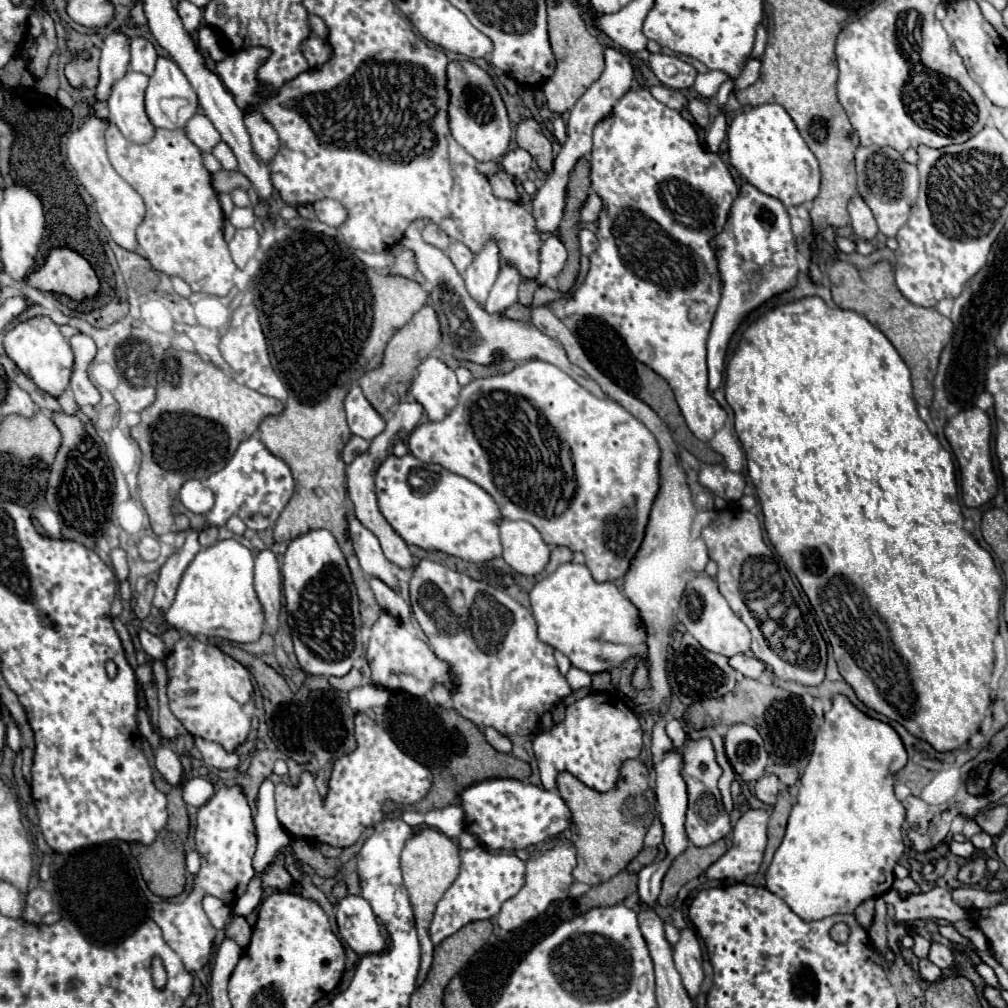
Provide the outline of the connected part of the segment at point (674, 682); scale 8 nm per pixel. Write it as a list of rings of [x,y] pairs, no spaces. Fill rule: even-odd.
[[[688,633],[682,637],[680,647],[668,657],[666,673],[668,673],[668,681],[670,681],[674,697],[678,697],[686,707],[690,707],[692,703],[702,701],[702,699],[714,699],[714,697],[726,695],[736,685],[736,671],[728,665],[728,657],[706,651]]]

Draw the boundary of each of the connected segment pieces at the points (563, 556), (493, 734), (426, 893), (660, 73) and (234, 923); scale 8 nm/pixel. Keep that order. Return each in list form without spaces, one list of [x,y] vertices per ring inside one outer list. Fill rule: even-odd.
[[[552,547],[552,553],[550,553],[550,561],[548,561],[546,571],[552,573],[552,571],[556,571],[558,565],[568,563],[570,559],[572,559],[572,551],[568,547]]]
[[[488,727],[488,729],[484,731],[484,735],[486,735],[486,741],[488,741],[496,751],[502,751],[502,753],[510,753],[510,751],[512,751],[512,741],[510,741],[506,735],[498,733],[496,729]]]
[[[422,827],[418,829],[404,845],[402,851],[402,875],[404,875],[404,885],[408,889],[410,895],[410,903],[414,909],[414,917],[416,917],[416,929],[418,929],[418,939],[420,939],[420,947],[422,947],[422,963],[420,963],[420,971],[418,971],[418,979],[416,983],[422,985],[422,981],[426,979],[426,973],[430,969],[432,963],[432,951],[434,945],[428,937],[428,929],[436,911],[436,903],[440,901],[440,897],[444,895],[444,891],[452,885],[452,881],[458,875],[458,867],[460,867],[460,857],[458,857],[458,845],[448,839],[444,833],[432,829],[432,827]]]
[[[652,53],[648,63],[654,75],[662,81],[662,85],[670,89],[690,89],[698,75],[698,71],[690,63],[662,53]]]
[[[232,917],[232,921],[226,927],[226,937],[234,939],[242,949],[248,947],[252,935],[252,927],[246,923],[244,917]]]

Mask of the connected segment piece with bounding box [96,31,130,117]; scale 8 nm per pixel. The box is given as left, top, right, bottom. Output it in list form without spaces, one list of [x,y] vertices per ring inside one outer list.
[[[112,31],[102,45],[100,57],[100,83],[96,87],[96,113],[98,117],[108,117],[106,99],[110,95],[110,87],[116,79],[120,79],[128,71],[130,63],[130,39],[120,33]]]

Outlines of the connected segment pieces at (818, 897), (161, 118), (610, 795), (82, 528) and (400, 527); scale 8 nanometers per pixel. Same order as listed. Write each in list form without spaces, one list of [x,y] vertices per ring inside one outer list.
[[[836,695],[832,699],[832,707],[828,713],[824,713],[824,723],[820,725],[816,739],[814,739],[814,751],[810,757],[810,763],[804,771],[804,775],[792,788],[798,788],[797,802],[792,807],[790,819],[788,819],[788,829],[784,835],[784,841],[780,843],[768,873],[766,873],[766,889],[772,891],[774,895],[778,895],[780,899],[786,901],[786,905],[804,921],[816,921],[816,919],[824,919],[836,913],[852,913],[862,901],[870,899],[870,897],[880,897],[882,893],[886,893],[892,883],[894,883],[894,867],[900,859],[900,855],[904,853],[904,843],[902,843],[902,823],[904,823],[904,807],[902,803],[896,799],[894,795],[894,773],[898,773],[908,761],[908,753],[904,749],[904,743],[900,739],[900,735],[894,731],[894,727],[890,727],[884,721],[872,719],[866,713],[862,713],[856,705],[852,705],[852,701],[846,695]]]
[[[160,57],[156,63],[156,71],[150,77],[150,85],[146,87],[146,115],[150,117],[152,125],[162,129],[180,129],[196,113],[196,109],[198,109],[198,97],[192,85],[188,83],[186,75],[172,59]]]
[[[640,759],[626,760],[616,787],[606,793],[586,789],[582,781],[578,781],[574,775],[566,771],[556,777],[556,785],[560,797],[572,813],[570,839],[578,849],[578,865],[572,871],[574,879],[586,885],[598,885],[608,881],[638,855],[638,851],[644,845],[646,823],[652,823],[654,819],[656,799],[654,791],[648,785],[648,769]]]
[[[78,409],[74,415],[58,411],[52,413],[50,419],[62,433],[62,445],[50,469],[46,501],[50,509],[60,517],[62,537],[92,549],[96,537],[102,533],[110,519],[110,507],[114,501],[114,475],[106,457],[106,447],[82,409]]]
[[[388,455],[376,471],[378,507],[396,533],[422,549],[436,549],[464,561],[482,563],[500,557],[498,527],[502,521],[496,501],[476,483],[440,465],[424,463],[414,455]]]

